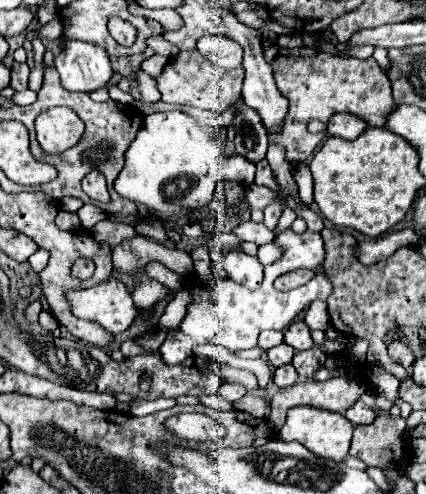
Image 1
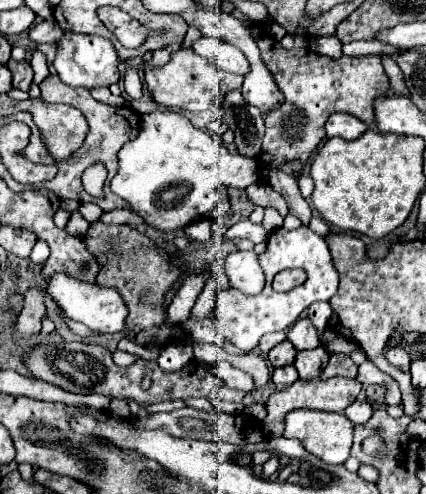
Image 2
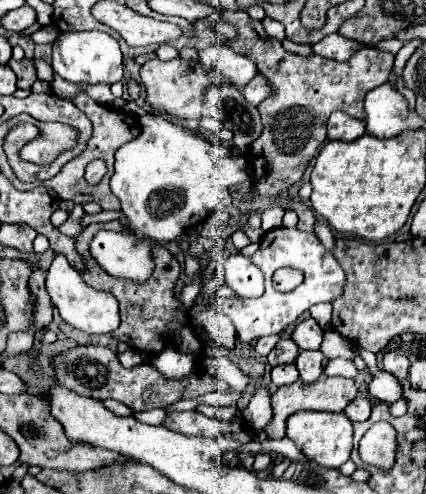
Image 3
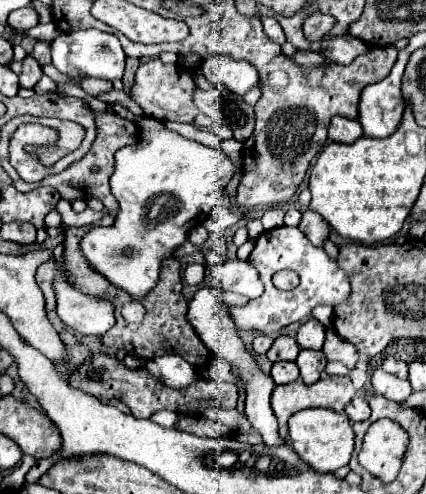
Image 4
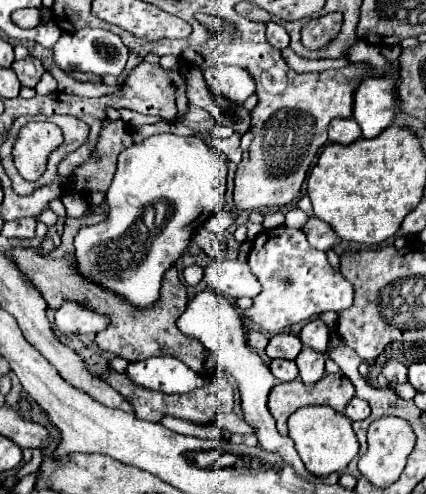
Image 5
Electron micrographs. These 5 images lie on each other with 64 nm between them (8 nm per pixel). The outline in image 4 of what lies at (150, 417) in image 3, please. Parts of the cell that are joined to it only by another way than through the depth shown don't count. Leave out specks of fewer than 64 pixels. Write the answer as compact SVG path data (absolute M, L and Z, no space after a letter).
M162 410L162 412L156 412L156 414L152 414L152 418L150 420L154 420L156 424L160 424L160 426L166 426L166 428L176 428L176 418L178 414L176 412L170 412L170 410Z

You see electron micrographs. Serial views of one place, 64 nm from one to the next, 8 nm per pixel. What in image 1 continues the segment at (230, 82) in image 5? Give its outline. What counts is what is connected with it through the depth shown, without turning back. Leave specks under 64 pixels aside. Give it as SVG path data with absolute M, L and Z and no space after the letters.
M202 36L196 42L198 52L208 58L212 64L226 68L226 70L234 70L234 68L242 68L242 48L228 38L220 38L220 36Z

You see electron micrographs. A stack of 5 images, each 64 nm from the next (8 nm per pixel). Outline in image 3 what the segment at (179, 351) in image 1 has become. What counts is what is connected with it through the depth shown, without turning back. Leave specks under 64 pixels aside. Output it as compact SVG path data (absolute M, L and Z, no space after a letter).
M164 350L152 358L152 366L168 380L184 380L194 372L194 358L176 350Z

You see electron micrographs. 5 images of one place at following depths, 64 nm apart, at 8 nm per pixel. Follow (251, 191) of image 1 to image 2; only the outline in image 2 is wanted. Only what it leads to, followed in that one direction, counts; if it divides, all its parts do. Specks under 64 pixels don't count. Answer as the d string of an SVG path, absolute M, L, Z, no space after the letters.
M252 184L252 186L248 186L248 196L256 202L257 206L264 209L274 206L282 216L288 214L286 200L278 192L274 192L268 184Z

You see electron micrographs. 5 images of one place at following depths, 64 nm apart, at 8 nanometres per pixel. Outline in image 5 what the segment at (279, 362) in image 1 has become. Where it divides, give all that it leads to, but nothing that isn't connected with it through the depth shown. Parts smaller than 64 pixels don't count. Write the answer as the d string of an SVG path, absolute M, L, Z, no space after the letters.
M276 334L270 338L270 344L266 346L266 354L270 358L288 358L294 360L302 350L302 342L298 336L292 334Z

